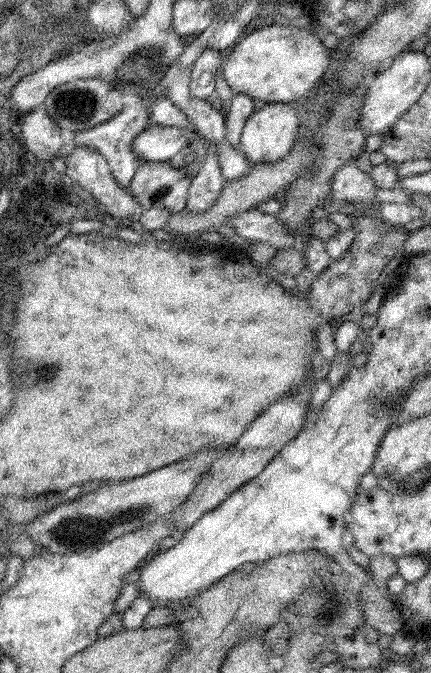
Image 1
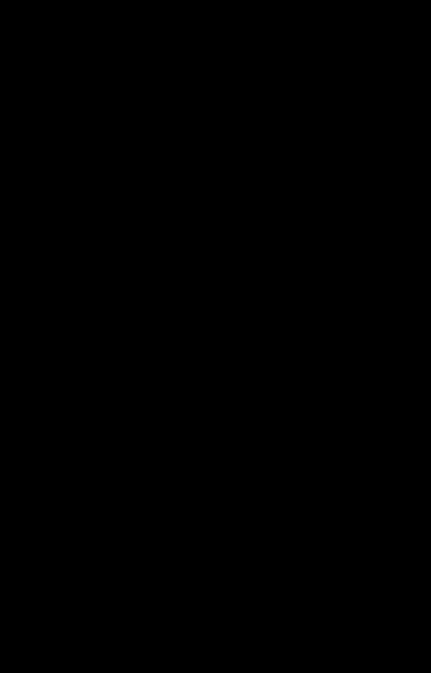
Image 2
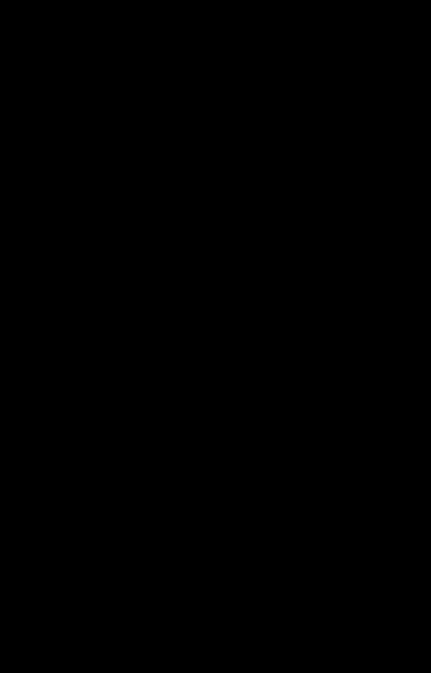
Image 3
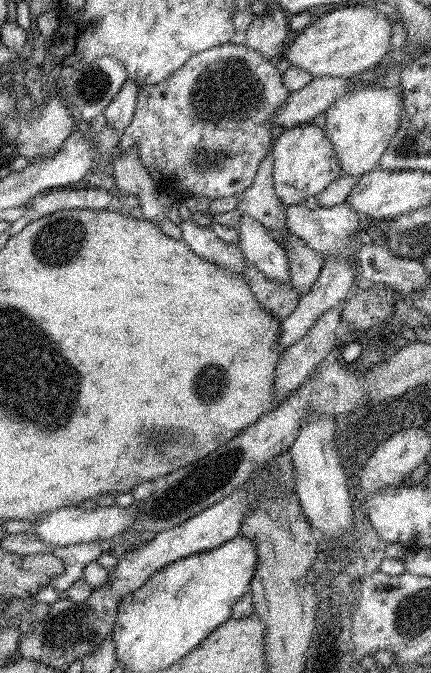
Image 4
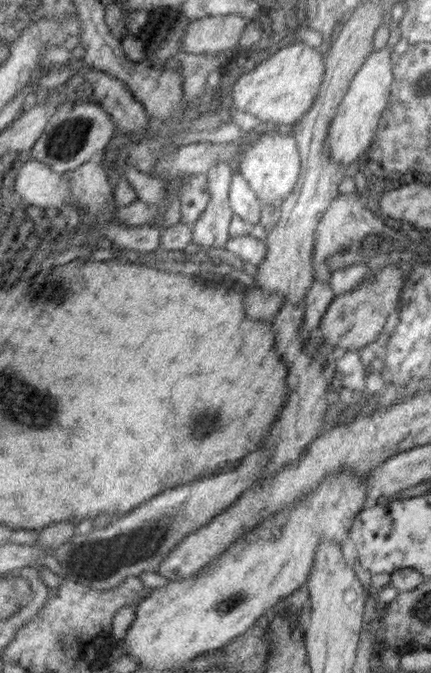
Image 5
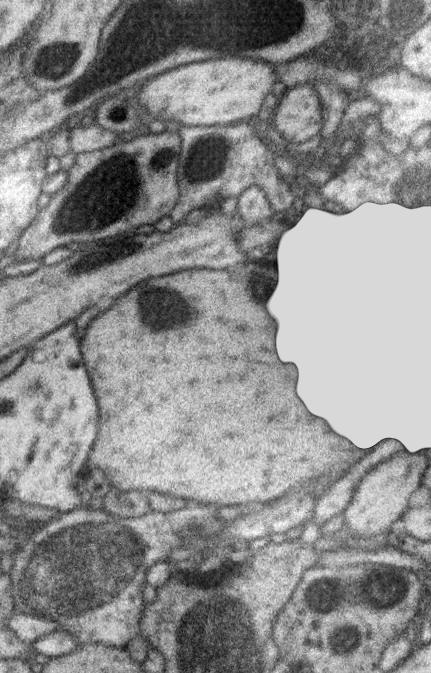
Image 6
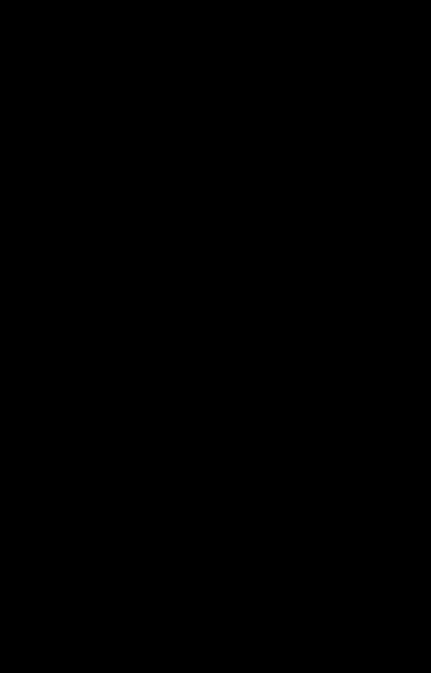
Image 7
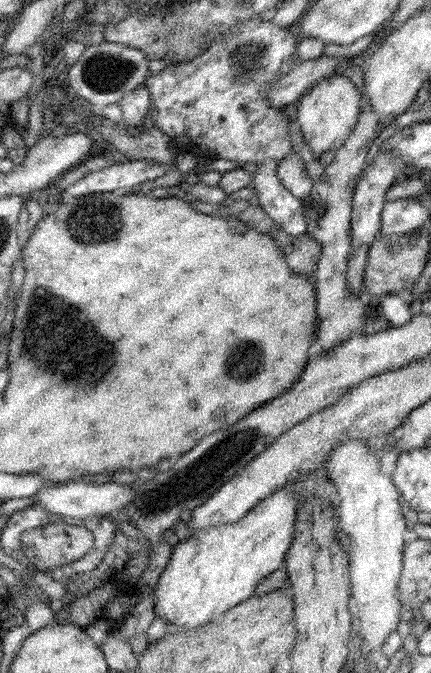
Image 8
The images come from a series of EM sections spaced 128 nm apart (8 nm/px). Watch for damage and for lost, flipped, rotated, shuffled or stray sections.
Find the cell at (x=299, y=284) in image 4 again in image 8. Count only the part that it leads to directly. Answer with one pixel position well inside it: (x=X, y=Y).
(x=328, y=206)

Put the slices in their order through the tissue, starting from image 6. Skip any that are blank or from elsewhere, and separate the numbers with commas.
6, 1, 5, 8, 4

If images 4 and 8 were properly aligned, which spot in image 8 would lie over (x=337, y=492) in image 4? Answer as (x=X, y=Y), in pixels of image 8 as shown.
(x=363, y=458)

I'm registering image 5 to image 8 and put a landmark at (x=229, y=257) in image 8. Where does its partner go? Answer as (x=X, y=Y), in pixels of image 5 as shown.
(x=179, y=313)

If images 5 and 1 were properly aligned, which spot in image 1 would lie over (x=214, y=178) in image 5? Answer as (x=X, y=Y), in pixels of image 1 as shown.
(x=212, y=153)

